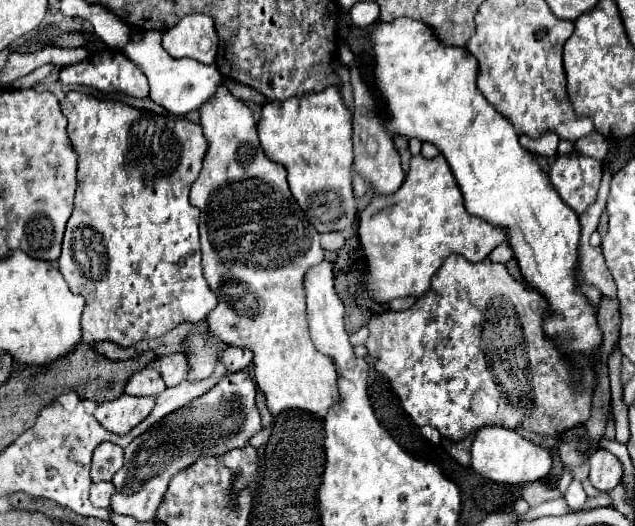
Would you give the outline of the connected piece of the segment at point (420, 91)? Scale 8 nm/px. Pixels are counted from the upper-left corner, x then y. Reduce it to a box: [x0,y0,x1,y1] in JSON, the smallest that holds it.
[367,18,601,364]

